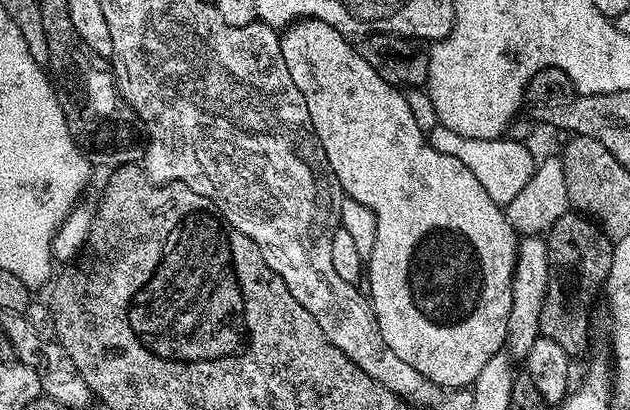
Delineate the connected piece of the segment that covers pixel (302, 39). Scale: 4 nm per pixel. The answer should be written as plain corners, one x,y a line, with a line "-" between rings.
299,19
281,32
284,65
288,65
288,73
292,73
292,81
296,81
296,89
304,93
304,101
308,101
308,117
312,117
312,129
328,157
328,165
332,165
332,173
336,173
338,184
349,198
360,201
368,209
374,211
376,217
376,245
372,245
372,253
368,256
368,283
370,279
369,298
372,300
374,316
380,329
380,337
384,337
384,345
402,358
416,373
428,377
434,383
447,389
469,388
479,375
484,364
492,361
494,355
505,348
508,333
508,313
512,310
512,277
518,256
519,232
508,221
505,210
488,197
484,185
476,181
476,177
456,157
448,157
436,149
432,149
427,132
416,125
416,117
408,105
405,94
393,87
368,61
364,61
361,50
353,47
347,36
341,35
332,25
324,25
319,19

